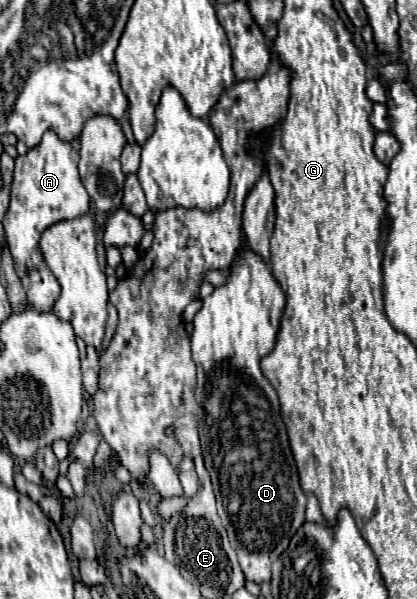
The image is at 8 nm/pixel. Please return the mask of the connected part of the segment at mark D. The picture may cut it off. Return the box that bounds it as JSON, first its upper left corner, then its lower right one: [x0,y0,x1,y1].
[192,245,306,583]

